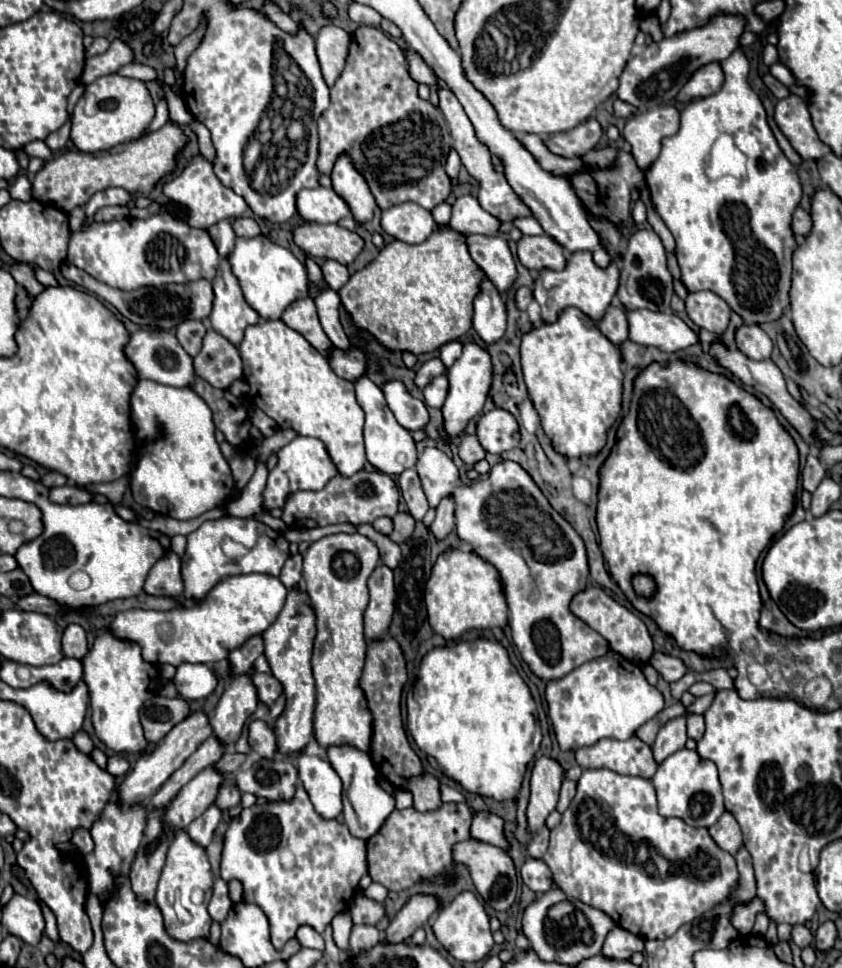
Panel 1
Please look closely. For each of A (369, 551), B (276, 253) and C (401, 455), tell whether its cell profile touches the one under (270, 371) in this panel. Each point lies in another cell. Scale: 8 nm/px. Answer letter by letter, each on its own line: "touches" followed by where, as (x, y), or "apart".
A: apart
B: touches (270, 319)
C: touches (363, 422)

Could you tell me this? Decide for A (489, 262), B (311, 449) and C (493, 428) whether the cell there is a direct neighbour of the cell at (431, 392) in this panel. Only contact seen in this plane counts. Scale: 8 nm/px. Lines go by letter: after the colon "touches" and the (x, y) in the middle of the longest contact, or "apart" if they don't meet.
A: apart
B: apart
C: apart

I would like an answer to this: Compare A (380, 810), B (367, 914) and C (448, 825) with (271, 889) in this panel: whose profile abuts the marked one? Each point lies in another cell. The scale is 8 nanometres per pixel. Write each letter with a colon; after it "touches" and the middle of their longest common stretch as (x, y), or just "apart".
A: touches (352, 834)
B: touches (352, 900)
C: touches (366, 856)

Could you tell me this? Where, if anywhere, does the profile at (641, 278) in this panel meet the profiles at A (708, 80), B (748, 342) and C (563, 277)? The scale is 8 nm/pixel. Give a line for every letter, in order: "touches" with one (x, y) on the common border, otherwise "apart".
A: apart
B: apart
C: touches (618, 278)

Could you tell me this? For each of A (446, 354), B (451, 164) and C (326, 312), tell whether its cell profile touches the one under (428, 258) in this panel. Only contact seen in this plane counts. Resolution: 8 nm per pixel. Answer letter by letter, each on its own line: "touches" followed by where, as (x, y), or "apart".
A: touches (450, 341)
B: apart
C: touches (339, 297)

